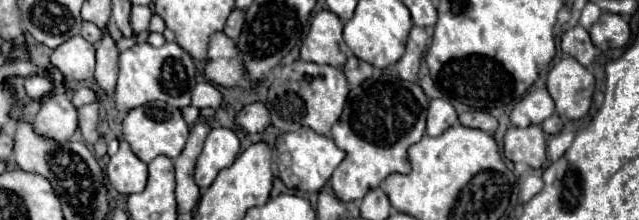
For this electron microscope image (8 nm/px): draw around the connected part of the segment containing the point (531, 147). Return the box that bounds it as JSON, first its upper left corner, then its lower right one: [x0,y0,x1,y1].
[504,126,546,168]

